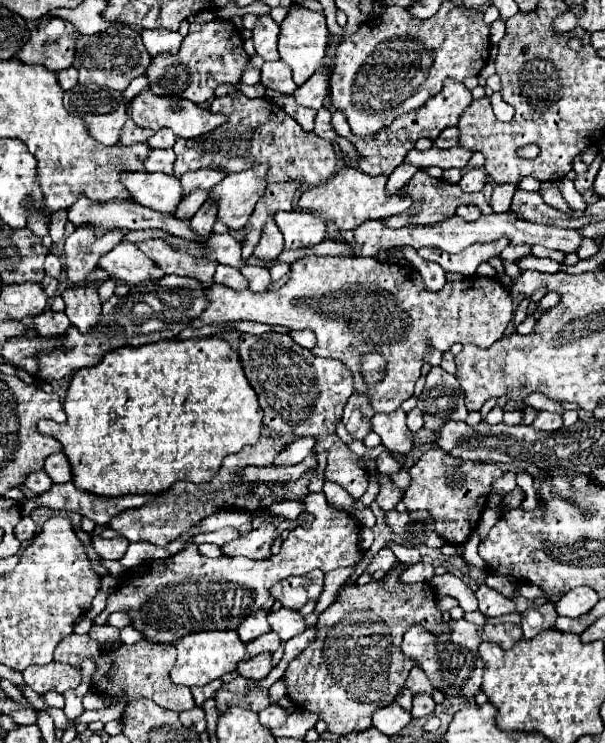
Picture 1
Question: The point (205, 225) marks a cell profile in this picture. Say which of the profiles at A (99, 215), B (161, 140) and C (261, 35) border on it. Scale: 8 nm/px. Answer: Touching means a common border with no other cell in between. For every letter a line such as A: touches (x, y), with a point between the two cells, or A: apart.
A: touches (192, 231)
B: apart
C: apart

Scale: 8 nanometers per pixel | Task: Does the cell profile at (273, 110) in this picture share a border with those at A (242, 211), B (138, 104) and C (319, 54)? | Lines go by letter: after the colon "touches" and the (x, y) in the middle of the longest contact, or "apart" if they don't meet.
A: touches (250, 168)
B: touches (210, 131)
C: apart

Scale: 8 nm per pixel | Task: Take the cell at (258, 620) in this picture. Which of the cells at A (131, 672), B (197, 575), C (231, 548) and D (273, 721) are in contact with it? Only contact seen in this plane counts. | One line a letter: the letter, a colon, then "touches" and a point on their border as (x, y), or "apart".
A: apart
B: touches (250, 614)
C: apart
D: apart

